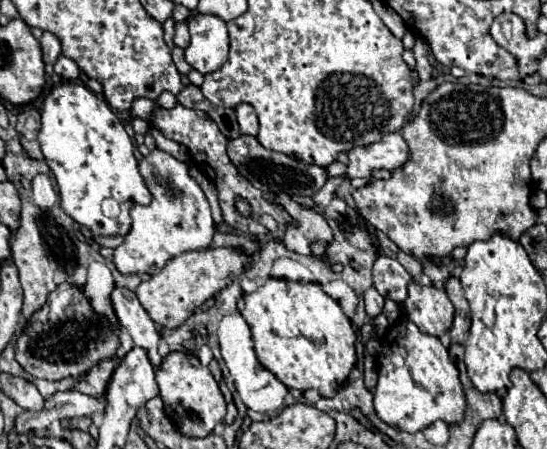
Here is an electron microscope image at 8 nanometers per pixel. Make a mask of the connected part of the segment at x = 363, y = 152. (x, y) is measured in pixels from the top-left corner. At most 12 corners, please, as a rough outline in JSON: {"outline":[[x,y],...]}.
{"outline":[[398,132],[350,150],[346,178],[370,178],[394,170],[408,158]]}

